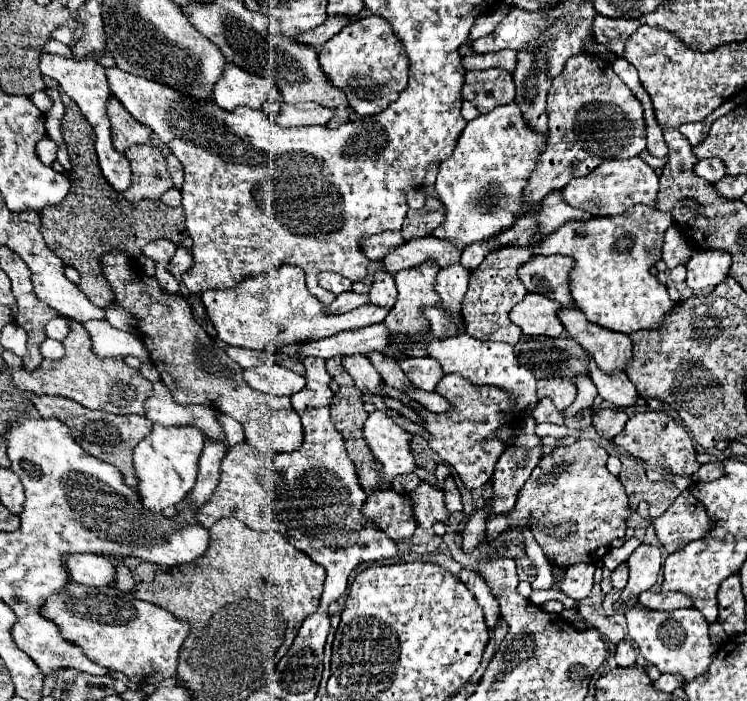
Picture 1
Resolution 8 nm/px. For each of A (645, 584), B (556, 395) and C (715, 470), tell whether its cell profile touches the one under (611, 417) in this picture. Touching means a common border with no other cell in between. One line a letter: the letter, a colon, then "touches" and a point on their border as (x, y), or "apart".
A: apart
B: apart
C: apart

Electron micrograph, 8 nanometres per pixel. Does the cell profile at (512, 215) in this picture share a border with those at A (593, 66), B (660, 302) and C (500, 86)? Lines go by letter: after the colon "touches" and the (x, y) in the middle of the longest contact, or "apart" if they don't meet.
A: touches (532, 173)
B: touches (499, 232)
C: touches (496, 107)

